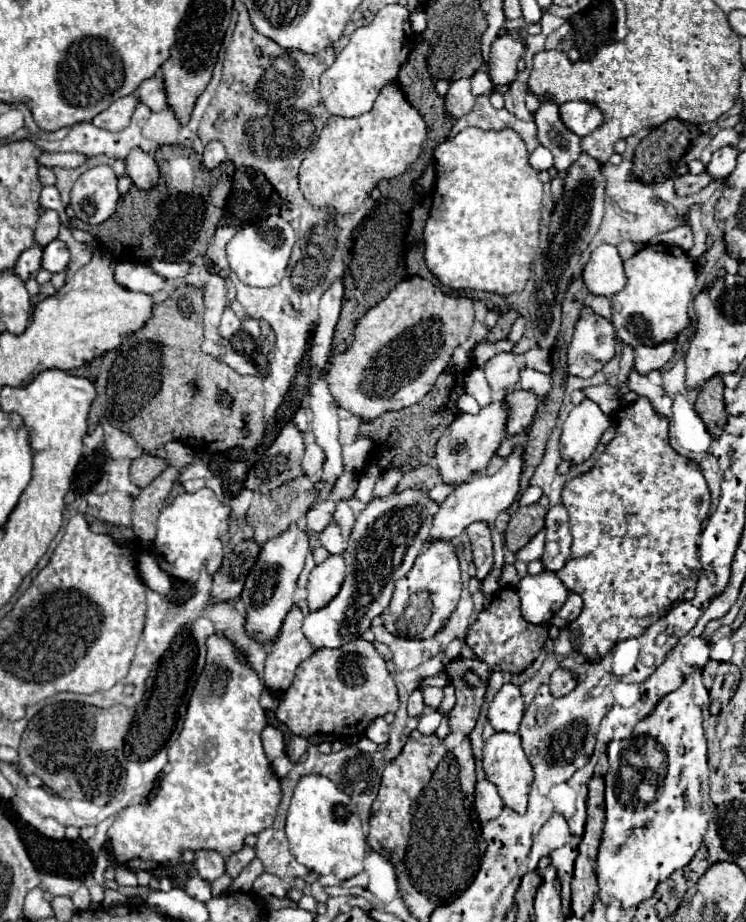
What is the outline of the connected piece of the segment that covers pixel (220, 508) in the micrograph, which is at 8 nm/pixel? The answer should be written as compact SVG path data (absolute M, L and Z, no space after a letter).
M201 488L193 494L185 492L161 510L161 516L157 520L157 536L153 540L150 553L159 567L170 577L195 582L199 578L205 560L211 556L213 550L215 556L223 558L225 552L223 545L226 547L229 540L227 531L227 524L231 523L229 518L231 518L231 508L219 502L213 490Z

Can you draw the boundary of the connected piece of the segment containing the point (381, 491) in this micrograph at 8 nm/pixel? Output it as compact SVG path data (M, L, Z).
M397 468L387 470L387 472L377 480L377 484L375 484L375 488L373 488L373 498L389 496L389 494L395 490L395 486L397 486L399 480L401 480L401 472L399 472Z

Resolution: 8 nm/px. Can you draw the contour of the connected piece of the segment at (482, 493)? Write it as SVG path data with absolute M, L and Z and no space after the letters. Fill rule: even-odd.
M521 450L513 452L507 462L503 464L503 468L493 474L493 476L485 476L485 474L473 474L469 480L465 480L463 484L455 486L455 490L445 498L445 502L441 504L439 512L435 514L435 520L433 520L433 526L431 526L431 540L451 540L453 536L459 536L471 522L477 522L477 520L485 520L491 528L491 534L493 534L493 540L495 540L495 564L493 564L493 570L491 574L487 576L485 584L483 584L483 592L485 592L485 602L483 602L483 608L487 608L495 596L495 592L499 590L497 586L497 580L501 576L501 566L505 564L503 562L503 534L499 534L495 530L495 518L501 510L507 510L513 502L515 502L515 496L519 492L519 476L521 476L521 468L523 468L523 460L521 460Z

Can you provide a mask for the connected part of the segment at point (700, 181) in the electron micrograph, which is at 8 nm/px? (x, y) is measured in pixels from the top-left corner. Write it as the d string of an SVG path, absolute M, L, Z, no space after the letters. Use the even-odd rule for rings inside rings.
M703 172L699 176L693 176L693 174L683 174L683 176L677 176L675 178L675 194L677 196L691 196L695 192L699 192L701 188L705 188L709 184L709 174Z

